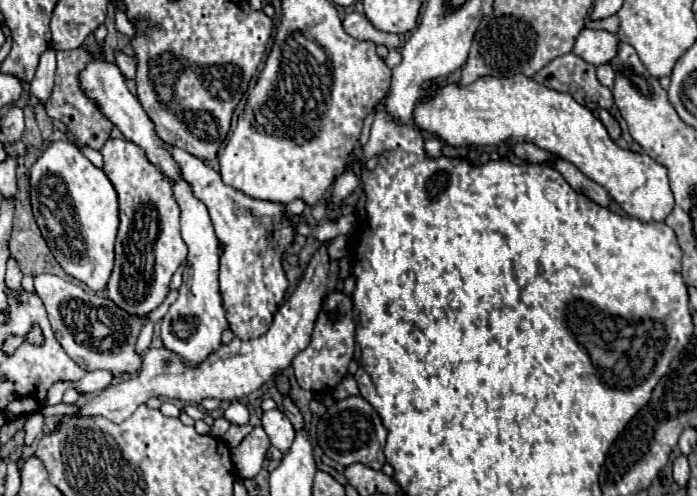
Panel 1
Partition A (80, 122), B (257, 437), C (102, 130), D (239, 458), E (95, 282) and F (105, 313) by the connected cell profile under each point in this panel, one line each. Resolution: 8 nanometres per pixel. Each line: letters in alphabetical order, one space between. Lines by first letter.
A C
B D
E
F

